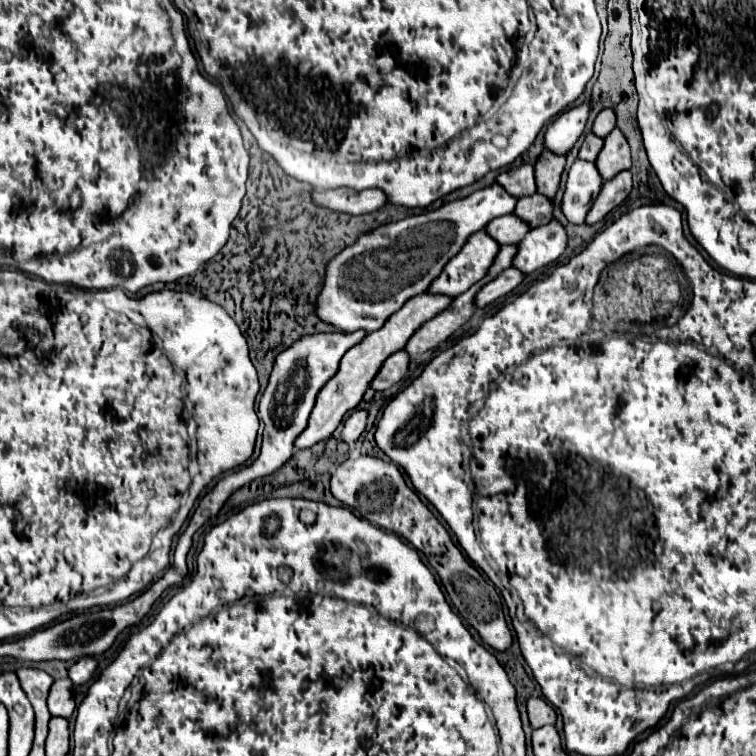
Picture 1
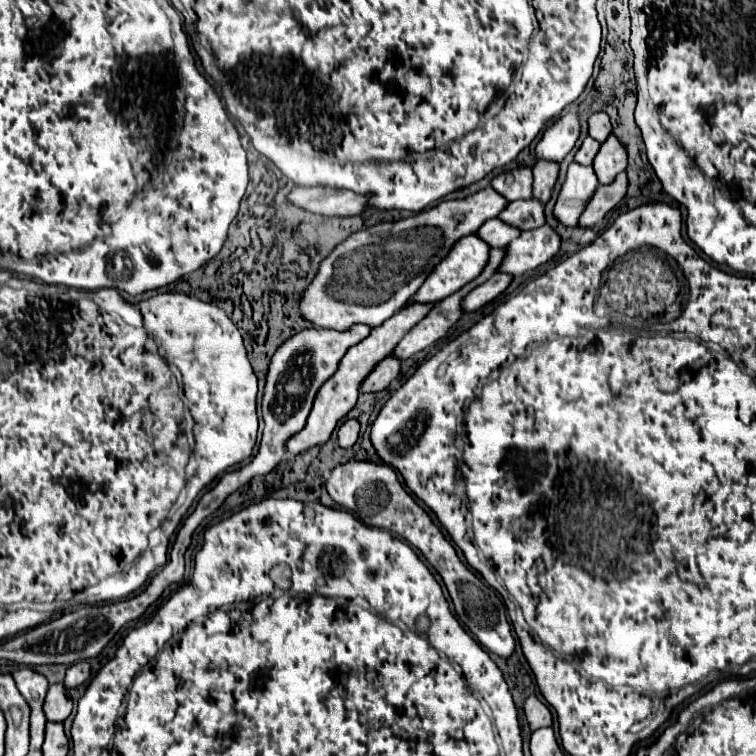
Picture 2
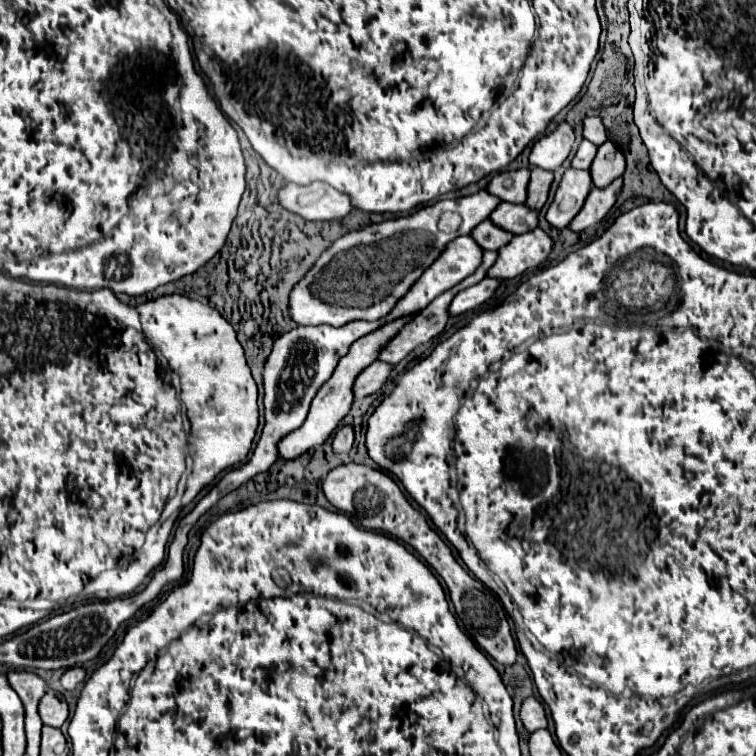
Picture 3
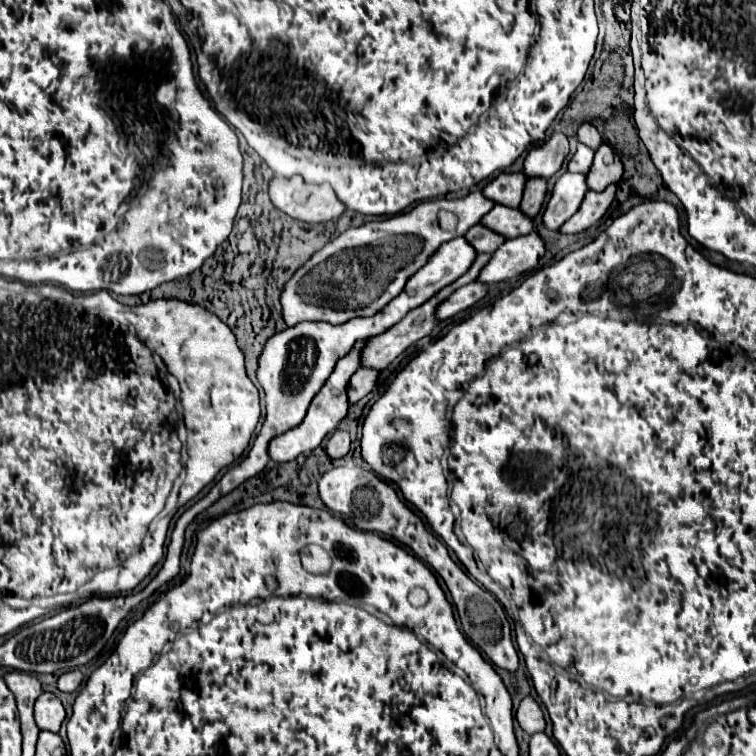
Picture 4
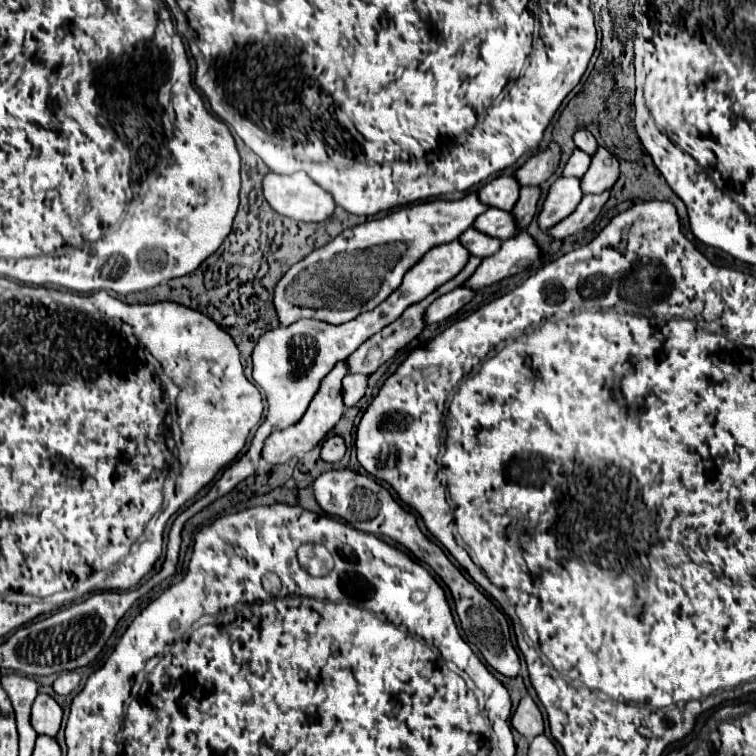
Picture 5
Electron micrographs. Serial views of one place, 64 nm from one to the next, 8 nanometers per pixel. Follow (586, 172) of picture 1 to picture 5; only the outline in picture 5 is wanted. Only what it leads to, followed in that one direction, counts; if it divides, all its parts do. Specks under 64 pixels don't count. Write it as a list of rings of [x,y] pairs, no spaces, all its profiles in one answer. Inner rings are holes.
[[[558,178],[542,204],[542,210],[538,214],[538,226],[540,230],[550,230],[554,224],[564,220],[568,214],[574,212],[574,208],[582,200],[580,180],[578,178]]]

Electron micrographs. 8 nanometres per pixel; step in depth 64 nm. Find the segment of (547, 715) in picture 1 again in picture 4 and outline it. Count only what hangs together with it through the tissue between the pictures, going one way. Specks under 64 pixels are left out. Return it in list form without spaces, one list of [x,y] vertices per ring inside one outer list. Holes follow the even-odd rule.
[[[526,696],[518,710],[516,710],[516,720],[520,724],[520,728],[526,732],[526,734],[536,734],[536,732],[542,732],[544,726],[546,726],[546,720],[544,720],[544,714],[540,710],[540,706],[536,704],[536,700],[532,696]]]

